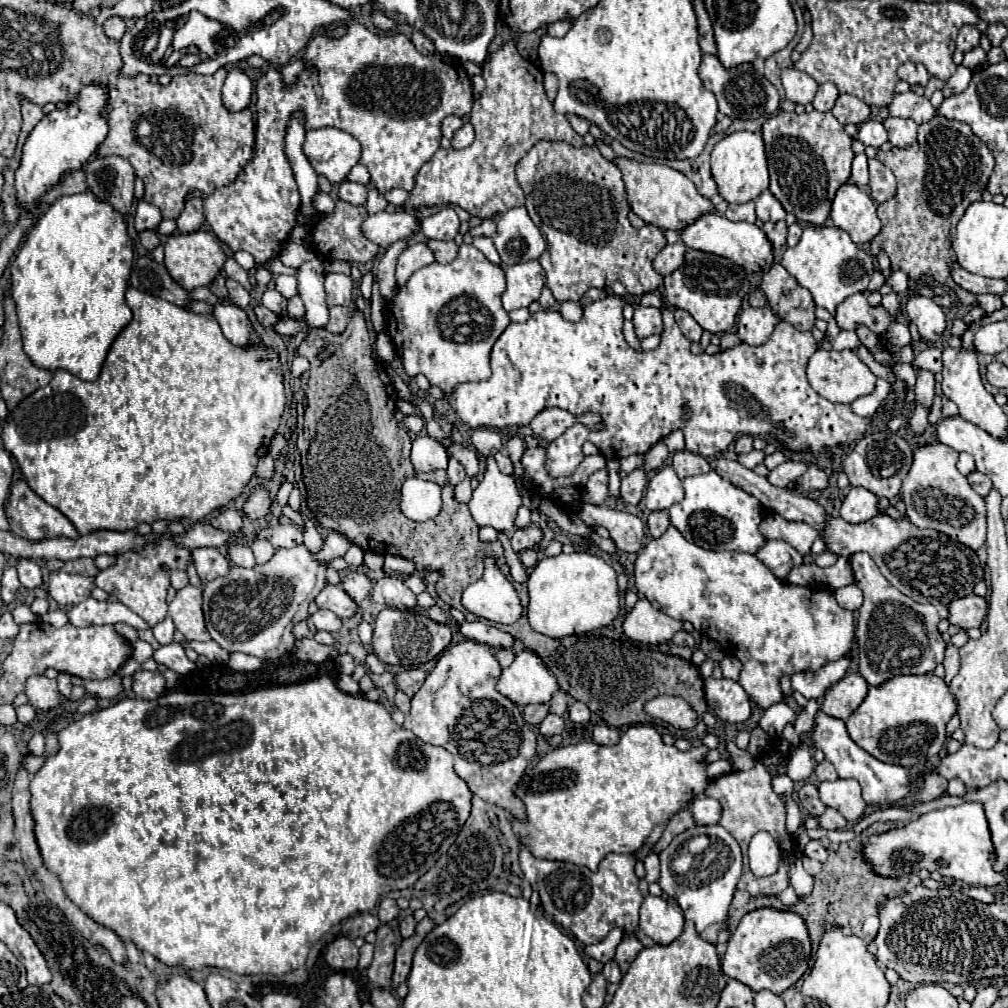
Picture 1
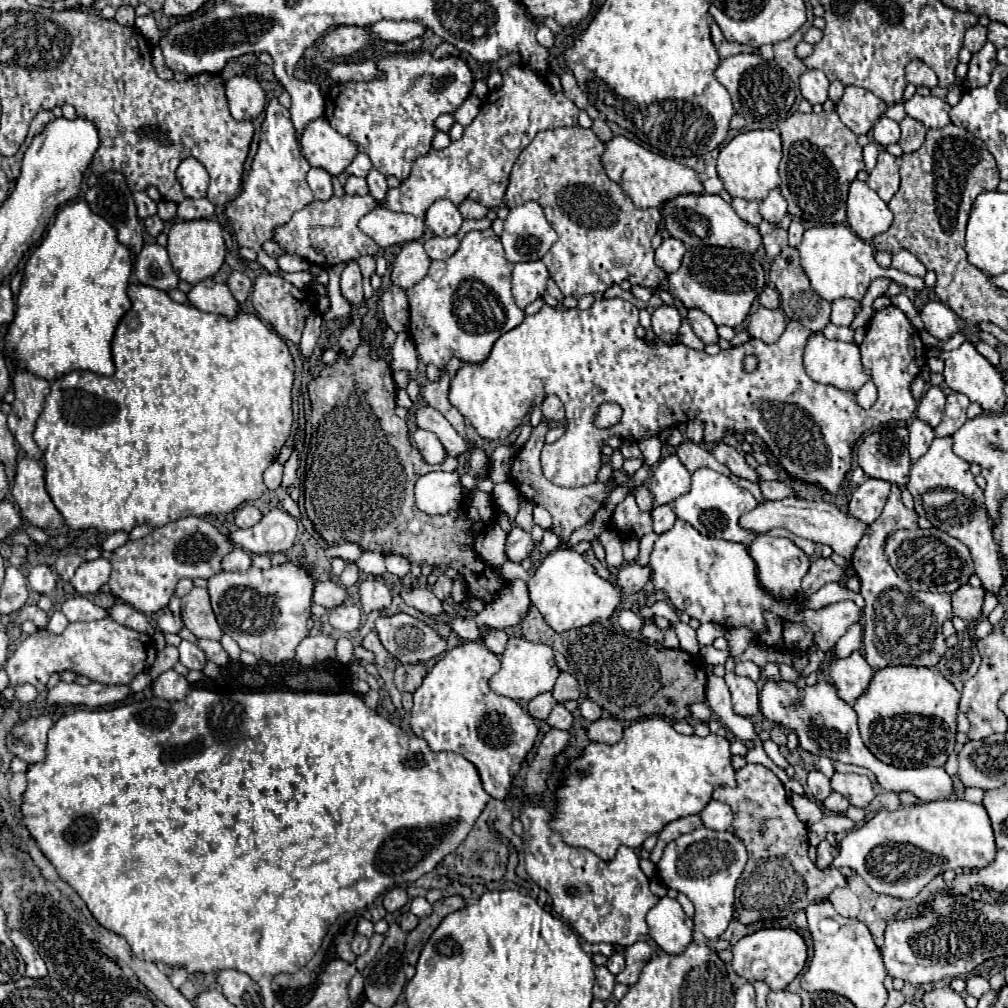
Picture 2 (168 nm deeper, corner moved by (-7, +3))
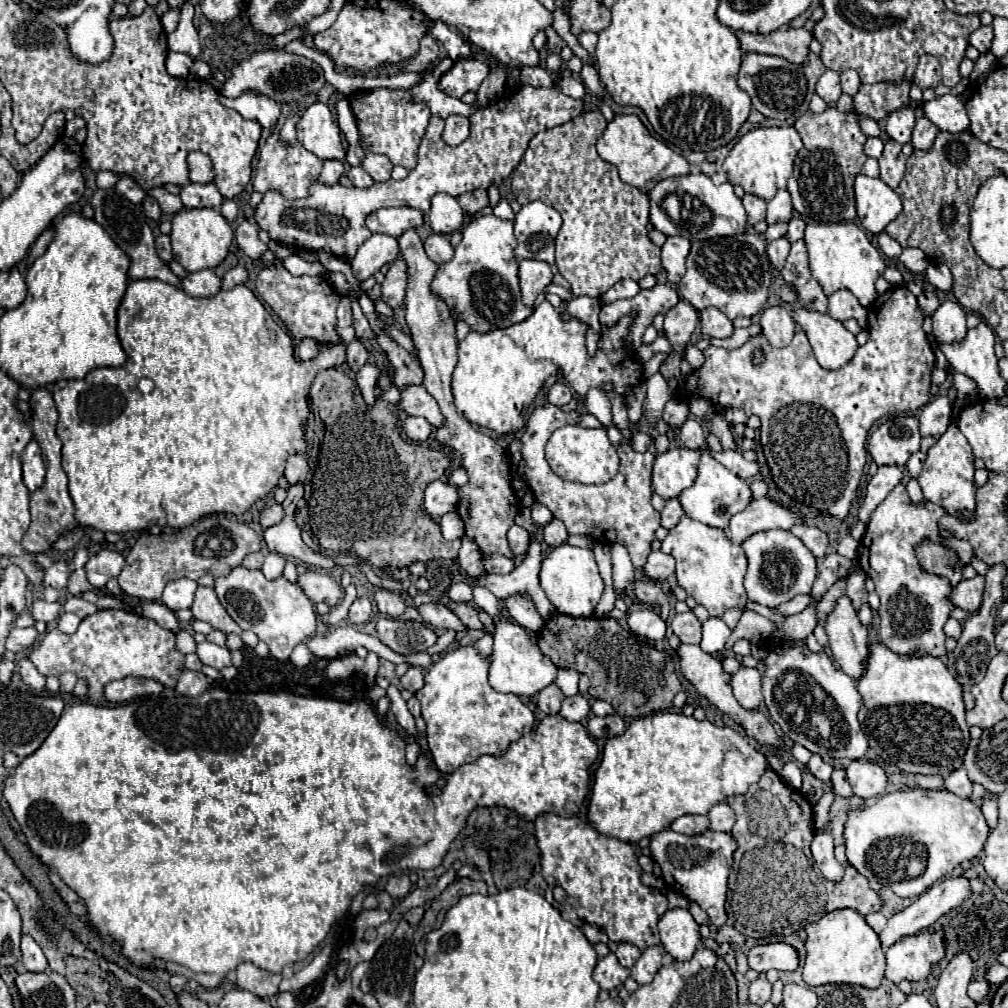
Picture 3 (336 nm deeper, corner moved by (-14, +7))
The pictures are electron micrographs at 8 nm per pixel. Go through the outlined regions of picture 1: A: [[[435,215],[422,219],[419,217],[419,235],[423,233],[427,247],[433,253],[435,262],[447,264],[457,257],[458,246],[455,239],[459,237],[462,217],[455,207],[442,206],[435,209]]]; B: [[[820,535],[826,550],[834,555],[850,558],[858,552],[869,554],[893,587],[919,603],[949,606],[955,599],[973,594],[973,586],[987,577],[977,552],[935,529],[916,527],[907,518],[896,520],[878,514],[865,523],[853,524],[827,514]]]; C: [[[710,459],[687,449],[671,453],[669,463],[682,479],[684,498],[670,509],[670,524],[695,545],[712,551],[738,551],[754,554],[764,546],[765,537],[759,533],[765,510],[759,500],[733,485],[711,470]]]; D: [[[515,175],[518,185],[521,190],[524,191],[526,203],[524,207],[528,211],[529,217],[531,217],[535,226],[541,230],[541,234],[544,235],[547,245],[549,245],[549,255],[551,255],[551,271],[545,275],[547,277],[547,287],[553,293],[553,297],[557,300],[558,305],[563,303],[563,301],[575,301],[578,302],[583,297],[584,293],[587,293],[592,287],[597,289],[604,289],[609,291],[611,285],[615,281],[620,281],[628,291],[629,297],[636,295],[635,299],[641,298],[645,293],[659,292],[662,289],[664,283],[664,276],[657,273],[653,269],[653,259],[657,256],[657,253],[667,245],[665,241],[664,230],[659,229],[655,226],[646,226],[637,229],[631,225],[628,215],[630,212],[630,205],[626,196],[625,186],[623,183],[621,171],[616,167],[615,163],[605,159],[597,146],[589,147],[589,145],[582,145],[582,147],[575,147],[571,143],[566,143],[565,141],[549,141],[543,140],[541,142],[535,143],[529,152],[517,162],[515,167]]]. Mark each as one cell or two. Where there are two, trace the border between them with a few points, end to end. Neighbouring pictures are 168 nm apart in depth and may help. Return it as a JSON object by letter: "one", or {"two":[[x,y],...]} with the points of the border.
{"A":{"two":[[454,239],[439,239],[425,240]]},"B":"one","C":{"two":[[712,470],[689,475],[682,480]]},"D":"one"}

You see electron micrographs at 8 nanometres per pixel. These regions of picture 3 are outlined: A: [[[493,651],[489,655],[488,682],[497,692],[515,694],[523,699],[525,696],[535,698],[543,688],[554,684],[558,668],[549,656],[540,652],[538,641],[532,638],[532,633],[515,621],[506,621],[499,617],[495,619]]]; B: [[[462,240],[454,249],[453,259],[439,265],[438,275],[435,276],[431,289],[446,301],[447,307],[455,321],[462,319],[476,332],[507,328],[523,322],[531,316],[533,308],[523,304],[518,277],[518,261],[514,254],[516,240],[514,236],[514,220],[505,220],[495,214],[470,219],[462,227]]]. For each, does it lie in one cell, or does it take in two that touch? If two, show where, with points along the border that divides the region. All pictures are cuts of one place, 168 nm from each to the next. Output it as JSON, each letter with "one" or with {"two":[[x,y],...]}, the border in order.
{"A":"one","B":"one"}

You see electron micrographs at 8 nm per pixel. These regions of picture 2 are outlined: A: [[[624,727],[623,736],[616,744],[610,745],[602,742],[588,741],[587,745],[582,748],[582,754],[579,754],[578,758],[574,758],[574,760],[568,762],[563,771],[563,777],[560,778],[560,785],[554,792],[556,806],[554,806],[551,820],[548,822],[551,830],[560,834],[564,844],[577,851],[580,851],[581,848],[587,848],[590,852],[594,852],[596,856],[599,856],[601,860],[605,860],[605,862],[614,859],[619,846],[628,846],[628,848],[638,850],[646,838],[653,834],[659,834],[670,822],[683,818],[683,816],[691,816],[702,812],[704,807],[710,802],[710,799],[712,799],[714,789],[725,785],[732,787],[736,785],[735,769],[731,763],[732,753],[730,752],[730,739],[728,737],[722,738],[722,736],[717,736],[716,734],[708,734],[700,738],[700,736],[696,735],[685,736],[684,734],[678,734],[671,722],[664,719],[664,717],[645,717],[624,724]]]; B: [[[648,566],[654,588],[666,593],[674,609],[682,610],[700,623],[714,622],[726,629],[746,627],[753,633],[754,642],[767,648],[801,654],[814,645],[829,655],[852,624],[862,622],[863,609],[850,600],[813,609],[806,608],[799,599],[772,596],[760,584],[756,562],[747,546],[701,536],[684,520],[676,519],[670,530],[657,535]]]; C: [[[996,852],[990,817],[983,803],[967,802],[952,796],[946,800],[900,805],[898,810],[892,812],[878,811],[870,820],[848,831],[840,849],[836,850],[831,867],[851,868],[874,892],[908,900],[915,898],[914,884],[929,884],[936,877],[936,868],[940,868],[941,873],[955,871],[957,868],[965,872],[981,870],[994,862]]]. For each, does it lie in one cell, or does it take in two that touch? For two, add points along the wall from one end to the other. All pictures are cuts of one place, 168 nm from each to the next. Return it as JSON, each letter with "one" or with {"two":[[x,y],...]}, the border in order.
{"A":"one","B":"one","C":"one"}

